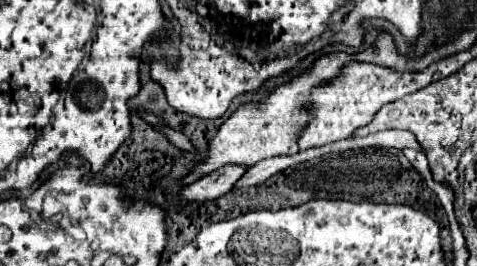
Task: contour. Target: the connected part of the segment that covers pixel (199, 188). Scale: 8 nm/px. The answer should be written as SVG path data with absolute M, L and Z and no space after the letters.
M241 165L219 167L217 171L211 171L209 175L203 175L201 179L197 179L195 183L183 187L181 199L195 201L195 203L215 201L217 197L225 195L227 191L231 191L235 187L237 179L241 179L241 175L245 175L245 169L249 169L249 167L241 167Z

